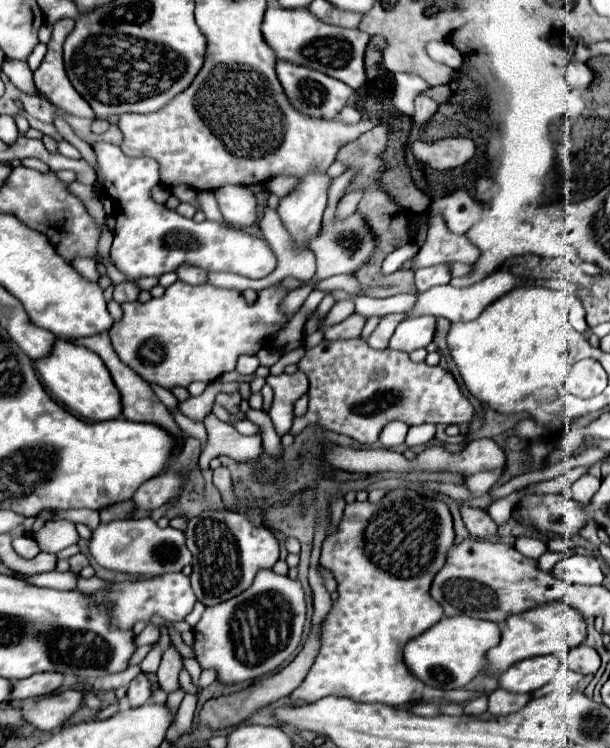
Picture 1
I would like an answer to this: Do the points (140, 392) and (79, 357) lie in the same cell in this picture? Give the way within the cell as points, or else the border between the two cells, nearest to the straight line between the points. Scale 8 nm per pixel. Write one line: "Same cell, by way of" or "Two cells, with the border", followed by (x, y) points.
Two cells, with the border (71, 341), (72, 344), (89, 348), (92, 352), (100, 355), (102, 362), (110, 371), (114, 384), (116, 384), (120, 391), (123, 400), (123, 417)

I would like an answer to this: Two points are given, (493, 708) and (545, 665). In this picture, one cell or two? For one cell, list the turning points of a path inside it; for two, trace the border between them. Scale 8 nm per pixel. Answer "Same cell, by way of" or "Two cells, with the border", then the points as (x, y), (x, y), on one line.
Two cells, with the border (499, 687), (503, 688), (505, 691), (513, 692), (514, 694), (533, 693)

